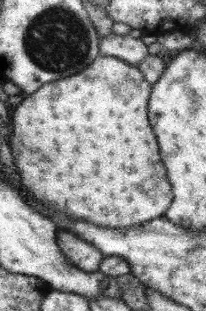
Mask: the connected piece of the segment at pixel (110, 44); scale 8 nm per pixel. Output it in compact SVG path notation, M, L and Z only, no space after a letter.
M113 32L101 39L99 51L103 57L119 58L136 67L149 55L148 45L141 38L136 39L129 34L116 35Z

